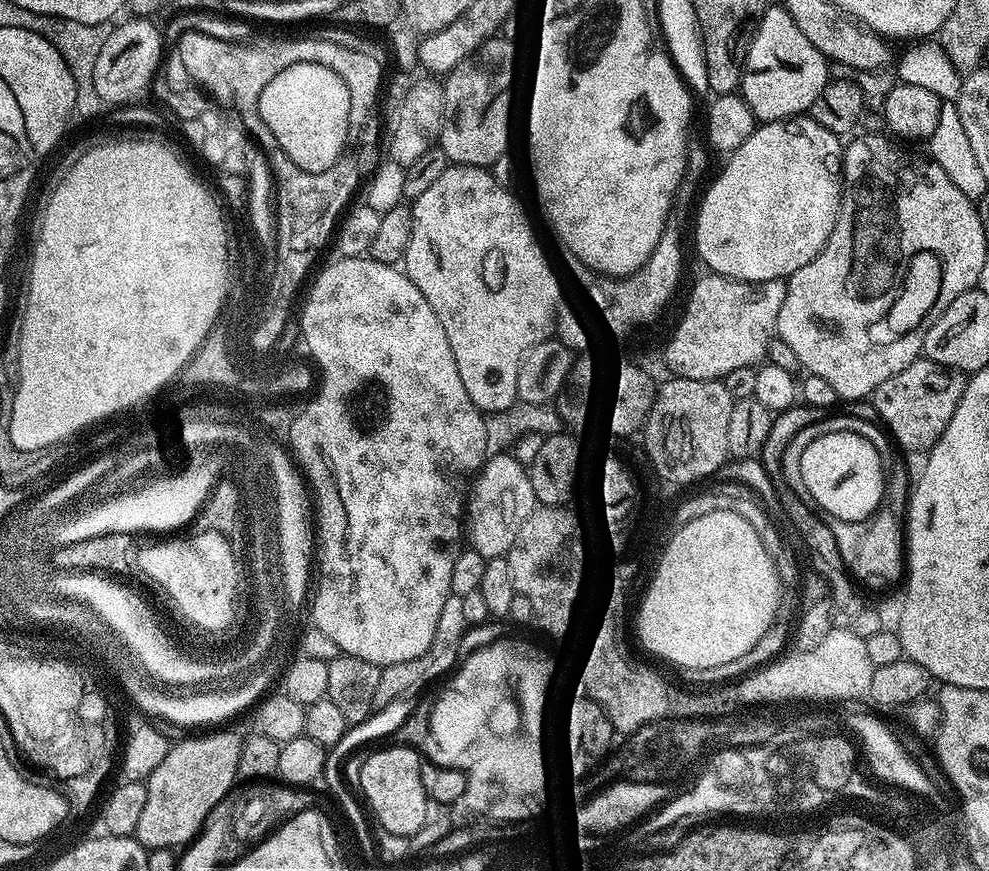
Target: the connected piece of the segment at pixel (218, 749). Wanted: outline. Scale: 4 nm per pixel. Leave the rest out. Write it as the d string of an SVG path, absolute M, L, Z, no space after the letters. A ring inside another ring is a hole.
M216 730L213 736L196 736L193 740L173 743L166 758L150 773L146 781L148 789L142 792L142 803L136 813L134 838L145 850L175 849L176 844L187 845L194 840L203 827L207 816L214 810L215 804L232 789L228 787L232 779L232 761L236 754L236 744L230 738L224 738L222 731Z

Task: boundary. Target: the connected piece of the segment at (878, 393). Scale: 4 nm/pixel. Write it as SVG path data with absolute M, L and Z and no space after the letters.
M921 358L910 362L910 366L894 374L894 378L886 378L886 382L882 382L882 386L878 386L872 393L870 403L884 419L883 427L897 445L900 443L908 452L924 454L934 447L944 433L962 398L965 383L965 373L958 372L955 368L944 368L938 362Z

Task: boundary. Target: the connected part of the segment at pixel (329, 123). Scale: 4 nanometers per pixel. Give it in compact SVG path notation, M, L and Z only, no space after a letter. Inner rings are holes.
M292 64L270 78L256 104L263 122L270 128L277 145L289 155L290 161L296 163L302 170L308 172L324 171L338 162L345 155L344 144L349 143L348 119L350 118L350 92L342 78L327 69L326 66L312 64Z

